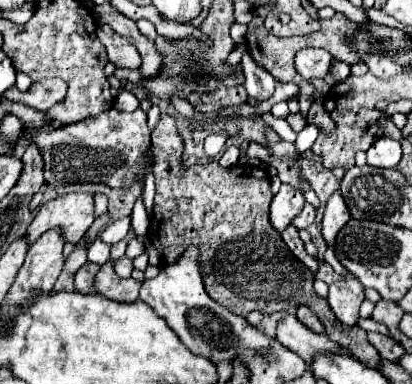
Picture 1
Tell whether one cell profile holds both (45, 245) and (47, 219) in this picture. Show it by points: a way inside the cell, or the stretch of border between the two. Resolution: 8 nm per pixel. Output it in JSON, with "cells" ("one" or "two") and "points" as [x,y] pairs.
{"cells":"two","points":[[30,244],[37,241],[43,233],[50,232],[54,228],[62,228],[62,236],[66,242]]}

